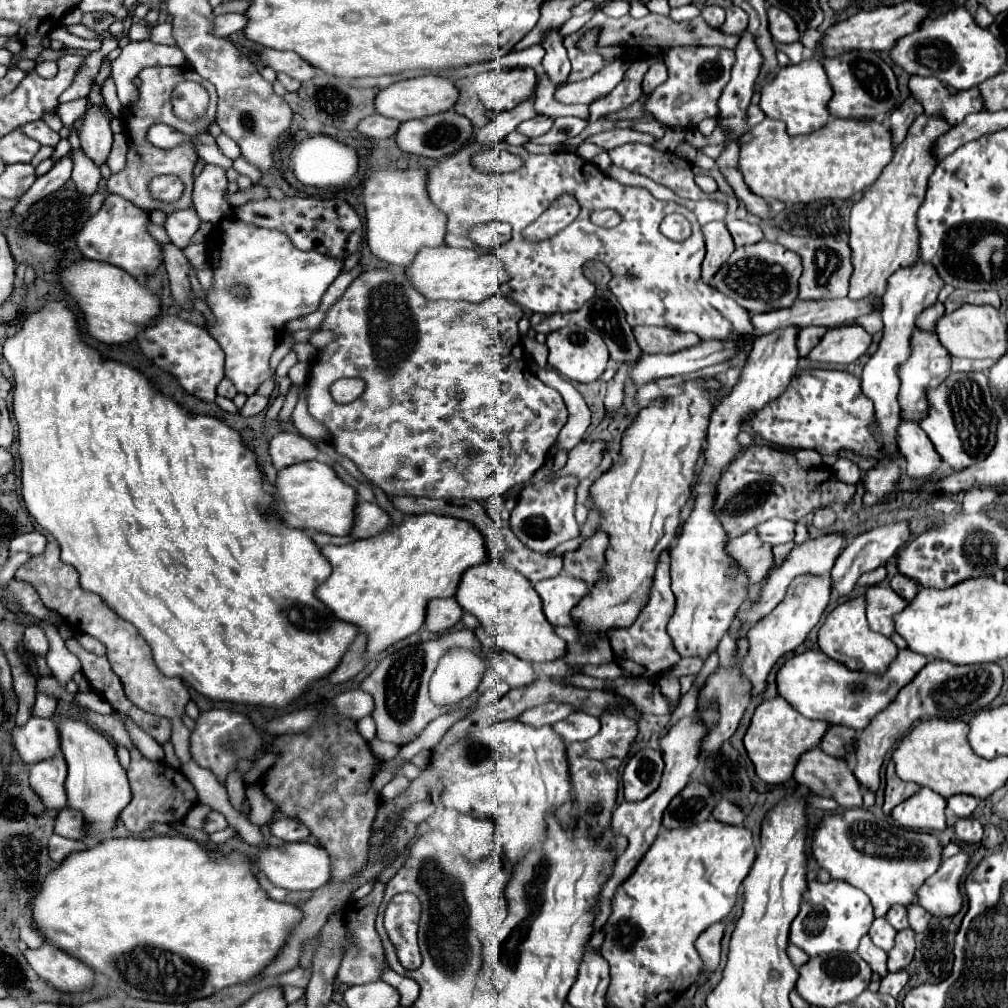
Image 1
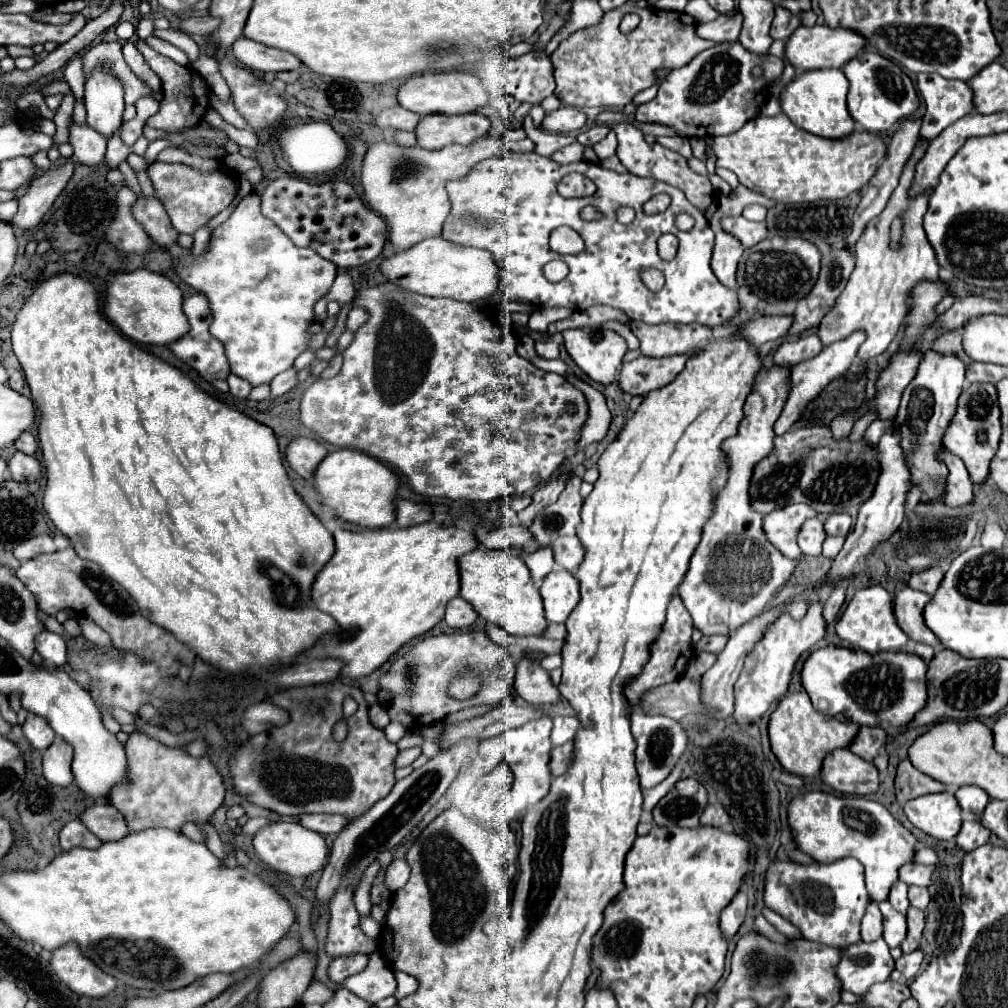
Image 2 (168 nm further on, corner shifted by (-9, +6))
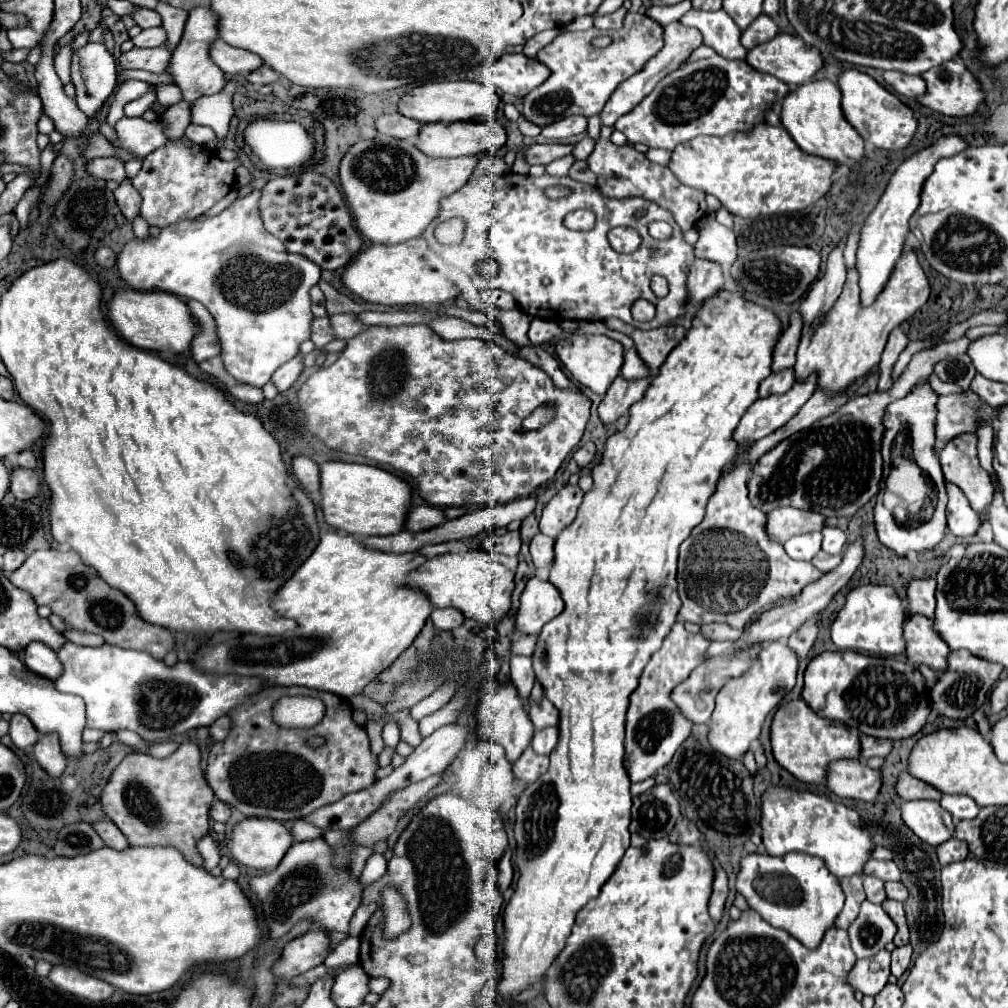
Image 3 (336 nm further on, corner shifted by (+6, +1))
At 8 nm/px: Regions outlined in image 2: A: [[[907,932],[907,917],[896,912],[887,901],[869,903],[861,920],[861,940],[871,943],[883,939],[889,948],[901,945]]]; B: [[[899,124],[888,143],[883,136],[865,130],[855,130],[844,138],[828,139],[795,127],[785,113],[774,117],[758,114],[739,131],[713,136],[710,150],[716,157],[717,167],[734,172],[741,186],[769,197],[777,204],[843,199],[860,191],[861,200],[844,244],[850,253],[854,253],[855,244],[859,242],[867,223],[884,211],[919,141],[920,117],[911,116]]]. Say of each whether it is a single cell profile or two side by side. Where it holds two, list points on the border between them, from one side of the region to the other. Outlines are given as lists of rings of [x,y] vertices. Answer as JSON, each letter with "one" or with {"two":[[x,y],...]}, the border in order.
{"A":{"two":[[879,904],[878,910],[882,918],[881,938]]},"B":{"two":[[888,143],[886,155],[877,167],[877,171],[860,191]]}}

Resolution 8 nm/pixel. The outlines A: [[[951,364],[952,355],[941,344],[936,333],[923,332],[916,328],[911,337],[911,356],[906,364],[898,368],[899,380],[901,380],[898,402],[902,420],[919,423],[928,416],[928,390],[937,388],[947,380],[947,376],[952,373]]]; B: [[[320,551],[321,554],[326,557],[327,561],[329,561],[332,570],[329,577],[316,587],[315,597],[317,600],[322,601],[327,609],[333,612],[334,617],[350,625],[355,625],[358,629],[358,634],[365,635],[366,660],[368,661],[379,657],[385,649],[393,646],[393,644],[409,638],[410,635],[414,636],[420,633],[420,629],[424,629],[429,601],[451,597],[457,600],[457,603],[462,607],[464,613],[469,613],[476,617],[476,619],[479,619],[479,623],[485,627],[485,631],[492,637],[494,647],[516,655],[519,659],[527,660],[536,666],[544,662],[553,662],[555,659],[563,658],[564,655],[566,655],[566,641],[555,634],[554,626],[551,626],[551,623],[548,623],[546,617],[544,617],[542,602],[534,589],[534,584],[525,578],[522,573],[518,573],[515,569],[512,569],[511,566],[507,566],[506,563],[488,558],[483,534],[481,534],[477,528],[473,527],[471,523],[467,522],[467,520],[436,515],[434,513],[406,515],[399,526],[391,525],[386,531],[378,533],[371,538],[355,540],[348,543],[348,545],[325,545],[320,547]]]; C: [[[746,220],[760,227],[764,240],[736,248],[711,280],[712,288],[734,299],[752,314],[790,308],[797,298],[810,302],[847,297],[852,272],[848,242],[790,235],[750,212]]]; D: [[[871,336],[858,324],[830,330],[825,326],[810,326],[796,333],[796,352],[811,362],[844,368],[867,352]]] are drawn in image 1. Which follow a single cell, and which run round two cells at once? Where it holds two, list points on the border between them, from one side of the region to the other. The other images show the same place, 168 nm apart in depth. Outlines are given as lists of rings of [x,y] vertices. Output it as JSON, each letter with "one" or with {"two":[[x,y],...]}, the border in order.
{"A":"one","B":{"two":[[487,557],[485,560],[469,566],[460,575],[454,596]]},"C":{"two":[[764,240],[778,242],[796,252],[800,257],[802,270],[797,281],[798,297]]},"D":{"two":[[828,330],[817,343],[805,355]]}}

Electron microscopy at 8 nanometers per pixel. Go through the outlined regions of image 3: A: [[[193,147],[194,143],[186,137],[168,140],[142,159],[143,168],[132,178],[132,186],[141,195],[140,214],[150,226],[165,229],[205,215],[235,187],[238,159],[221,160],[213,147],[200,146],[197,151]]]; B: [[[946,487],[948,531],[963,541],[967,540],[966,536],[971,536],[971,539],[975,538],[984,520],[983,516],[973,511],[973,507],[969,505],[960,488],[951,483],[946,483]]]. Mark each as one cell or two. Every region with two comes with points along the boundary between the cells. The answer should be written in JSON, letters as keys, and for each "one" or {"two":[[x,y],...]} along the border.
{"A":"one","B":"one"}

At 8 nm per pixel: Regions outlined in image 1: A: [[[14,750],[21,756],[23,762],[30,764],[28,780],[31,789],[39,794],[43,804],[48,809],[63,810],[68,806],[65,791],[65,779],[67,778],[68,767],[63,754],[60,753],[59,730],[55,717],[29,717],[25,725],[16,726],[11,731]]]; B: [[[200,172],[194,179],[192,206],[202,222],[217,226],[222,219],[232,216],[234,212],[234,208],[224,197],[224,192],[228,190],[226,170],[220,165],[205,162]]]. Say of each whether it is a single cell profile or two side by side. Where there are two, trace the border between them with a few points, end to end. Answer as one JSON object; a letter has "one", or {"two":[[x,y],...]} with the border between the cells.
{"A":{"two":[[59,752],[57,751],[52,756],[38,760],[30,765]]},"B":"one"}

